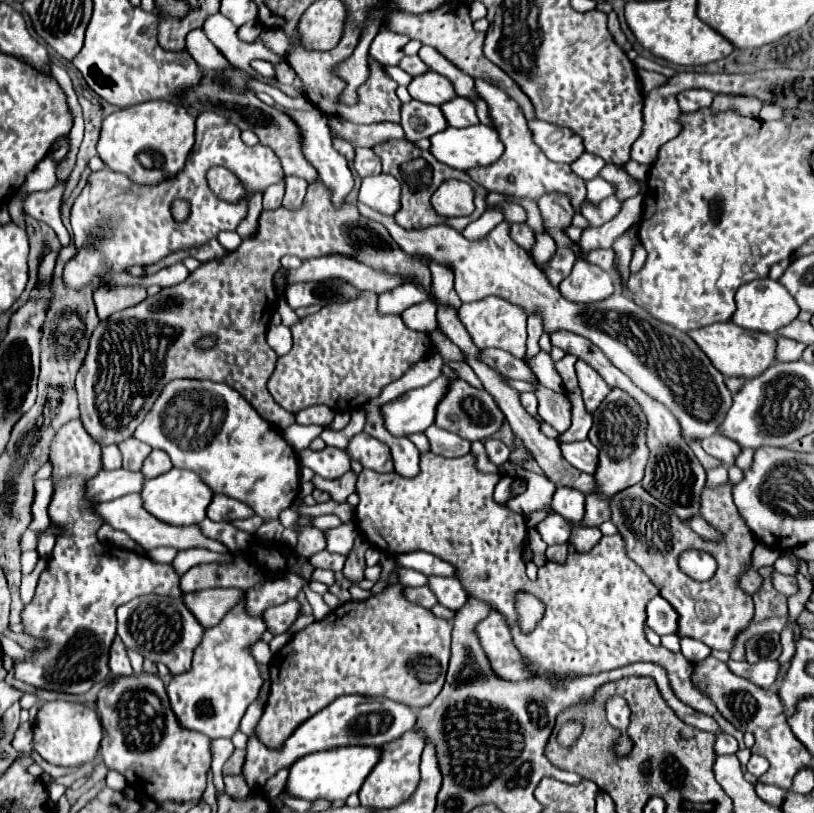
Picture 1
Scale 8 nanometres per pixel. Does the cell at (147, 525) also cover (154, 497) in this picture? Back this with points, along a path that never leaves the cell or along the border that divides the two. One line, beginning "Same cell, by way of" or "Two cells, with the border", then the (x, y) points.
Two cells, with the border (140, 493), (142, 507), (150, 515), (157, 518), (157, 520), (161, 520), (162, 523), (172, 524), (173, 526), (199, 525)

